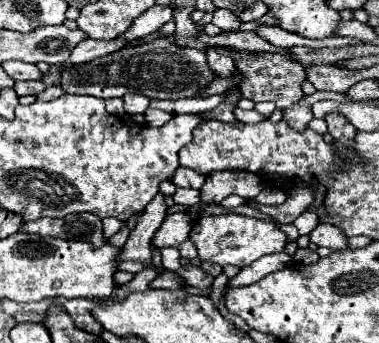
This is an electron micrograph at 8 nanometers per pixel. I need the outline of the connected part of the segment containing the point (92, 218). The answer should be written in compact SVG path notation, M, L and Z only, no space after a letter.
M78 213L78 215L68 215L64 219L28 221L22 223L22 231L60 237L60 239L86 241L94 247L102 247L106 243L106 237L102 233L102 219L96 217L94 213Z

